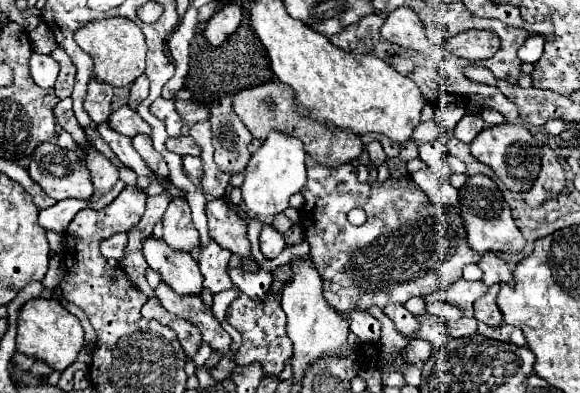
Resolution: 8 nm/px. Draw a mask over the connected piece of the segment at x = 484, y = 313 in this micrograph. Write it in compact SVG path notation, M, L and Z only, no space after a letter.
M494 284L488 288L488 292L474 302L474 316L476 320L488 324L488 326L500 326L502 324L502 312L496 306L496 296L498 296L500 284Z

